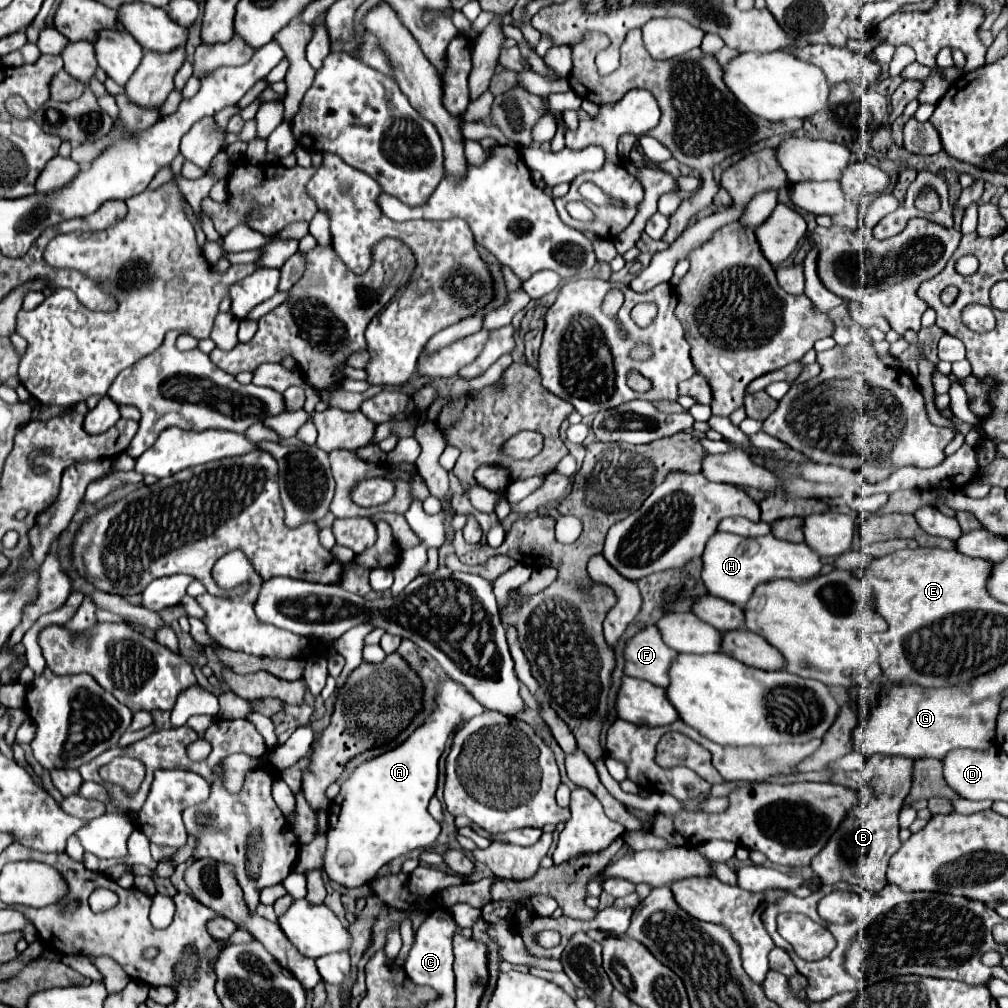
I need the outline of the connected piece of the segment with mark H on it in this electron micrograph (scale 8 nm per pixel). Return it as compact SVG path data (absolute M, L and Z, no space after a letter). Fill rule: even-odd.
M716 533L708 541L702 555L702 581L708 593L726 599L738 607L744 607L752 597L756 585L772 581L772 579L792 579L792 581L808 581L816 577L822 569L820 557L806 543L788 543L780 541L774 535L764 535L756 539L740 537L734 533Z

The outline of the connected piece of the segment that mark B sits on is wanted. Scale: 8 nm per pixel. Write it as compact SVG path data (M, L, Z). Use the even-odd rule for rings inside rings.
M872 755L868 757L868 763L862 771L838 771L830 777L830 781L856 791L864 791L866 795L862 795L860 803L848 811L832 839L828 839L828 845L824 845L824 849L812 859L812 869L826 885L846 881L876 893L886 887L888 861L900 849L898 813L912 787L912 759Z

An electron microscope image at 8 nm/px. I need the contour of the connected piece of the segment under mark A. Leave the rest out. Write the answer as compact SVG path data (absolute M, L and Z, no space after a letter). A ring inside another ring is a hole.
M440 679L436 701L436 711L404 745L362 763L340 783L342 789L330 805L330 829L326 833L328 851L324 869L330 881L346 889L362 887L394 857L406 855L416 847L430 847L436 841L440 823L428 813L428 801L434 797L438 785L438 759L450 731L484 711L460 683L450 679Z

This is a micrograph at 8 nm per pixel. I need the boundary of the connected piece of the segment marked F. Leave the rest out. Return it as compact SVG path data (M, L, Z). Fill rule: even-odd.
M654 625L644 627L626 641L624 675L668 687L668 667L678 653L670 649Z

